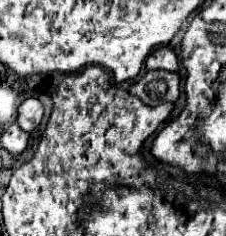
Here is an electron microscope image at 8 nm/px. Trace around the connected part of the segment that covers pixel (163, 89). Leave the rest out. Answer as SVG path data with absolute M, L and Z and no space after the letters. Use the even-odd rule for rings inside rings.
M148 71L138 83L130 89L132 95L138 95L146 105L160 105L160 103L174 103L180 97L180 73L168 71Z

